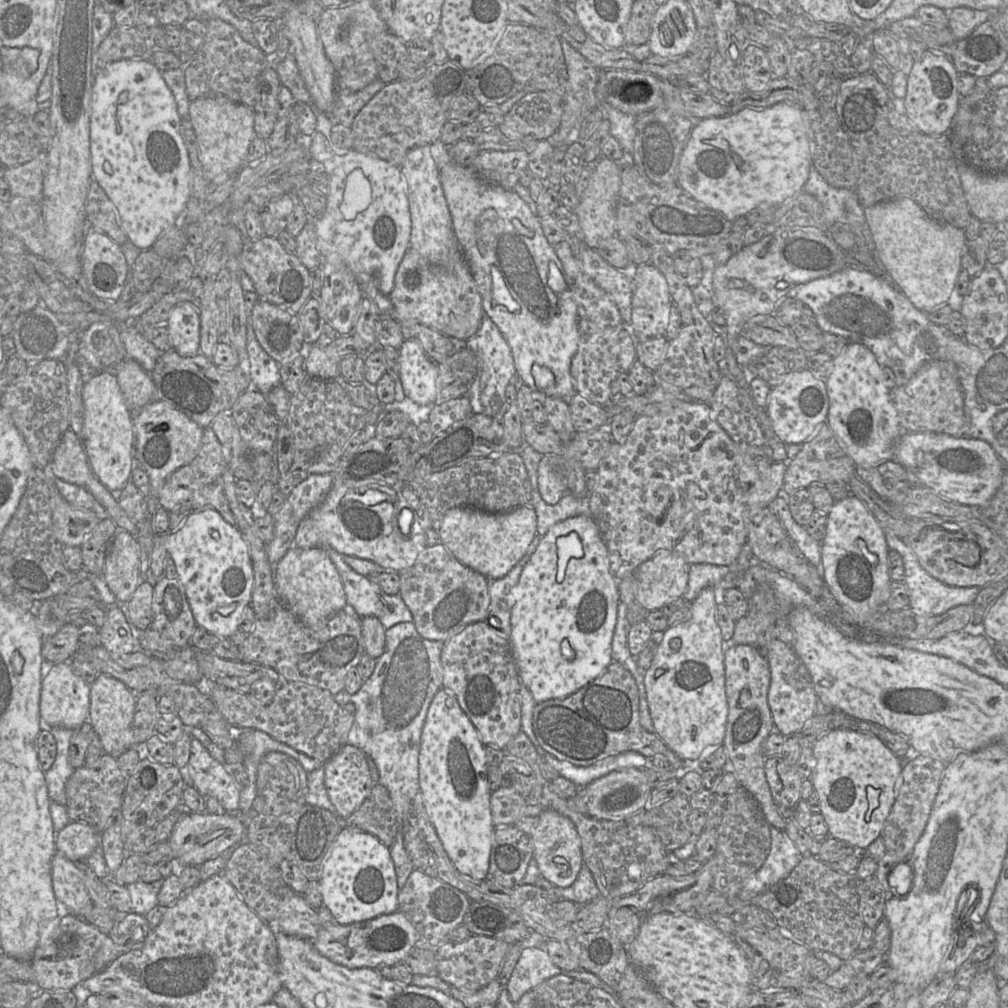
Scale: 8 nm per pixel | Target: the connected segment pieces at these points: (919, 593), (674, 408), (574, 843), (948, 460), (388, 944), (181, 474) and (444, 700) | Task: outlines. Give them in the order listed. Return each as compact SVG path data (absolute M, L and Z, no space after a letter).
M886 532L885 538L889 549L896 550L903 558L905 570L903 582L906 584L909 592L909 608L915 613L920 615L939 615L958 605L973 604L980 587L951 586L941 582L924 570L915 552L901 538L897 537L892 532Z
M672 401L663 403L660 411L654 415L639 415L625 442L613 442L607 455L596 469L595 487L589 493L590 516L597 523L602 538L609 551L610 570L613 576L621 580L635 576L638 567L661 549L672 551L684 558L688 564L706 563L718 566L731 566L747 541L748 525L753 508L769 507L782 492L787 462L756 464L747 458L725 430L718 424L708 403L697 401Z
M544 809L538 824L531 834L533 858L541 877L558 888L571 886L583 865L581 839L574 823L567 817L552 809Z
M937 432L903 433L895 447L894 460L912 471L923 486L932 489L941 497L964 505L986 506L1001 485L1006 470L1003 462L989 443L982 439L954 437Z
M397 910L362 922L321 927L313 940L313 945L322 956L336 964L350 969L376 969L401 963L415 947L418 939L418 933L410 920Z
M210 427L205 428L197 456L188 465L173 472L160 490L158 495L160 507L167 511L180 508L215 509L228 523L235 525L234 516L224 493L223 472L226 466L227 451L225 447Z
M444 687L435 694L427 711L418 770L424 807L454 867L473 880L485 880L495 830L485 745L453 692Z

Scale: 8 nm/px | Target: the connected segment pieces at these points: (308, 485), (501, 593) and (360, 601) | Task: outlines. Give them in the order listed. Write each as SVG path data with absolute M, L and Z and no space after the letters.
M333 473L310 475L292 490L280 510L273 515L274 537L266 544L268 561L273 571L276 564L283 558L288 550L295 546L295 535L301 521L323 501L330 491L332 484Z
M525 555L502 578L487 578L490 605L486 621L508 640L511 635L512 588L518 583L521 572L530 557Z
M326 546L318 547L324 547L327 551L331 561L334 563L340 575L347 603L354 608L361 618L366 616L375 616L380 620L386 630L401 622L413 622L412 613L400 594L386 594L377 583L371 582L367 576L363 576L349 567L342 559L343 555L338 553L335 549Z

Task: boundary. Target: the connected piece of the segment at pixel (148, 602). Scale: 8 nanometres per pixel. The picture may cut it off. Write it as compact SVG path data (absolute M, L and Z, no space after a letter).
M141 581L132 597L124 606L124 612L135 630L151 628L153 621L153 586L149 581Z

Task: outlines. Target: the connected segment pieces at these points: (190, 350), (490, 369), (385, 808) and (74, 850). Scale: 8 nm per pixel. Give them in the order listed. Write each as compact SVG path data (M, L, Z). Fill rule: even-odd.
M189 301L177 304L165 323L174 350L183 357L200 353L200 311Z
M485 313L477 333L467 343L469 343L468 346L476 354L478 359L479 402L481 413L502 423L503 416L510 405L506 401L506 388L514 381L516 374L514 359L509 344L497 325Z
M375 783L360 807L346 819L346 826L374 835L389 848L395 840L397 822L393 802L386 787Z
M70 821L55 835L56 852L72 862L86 860L99 847L99 836L88 823Z

